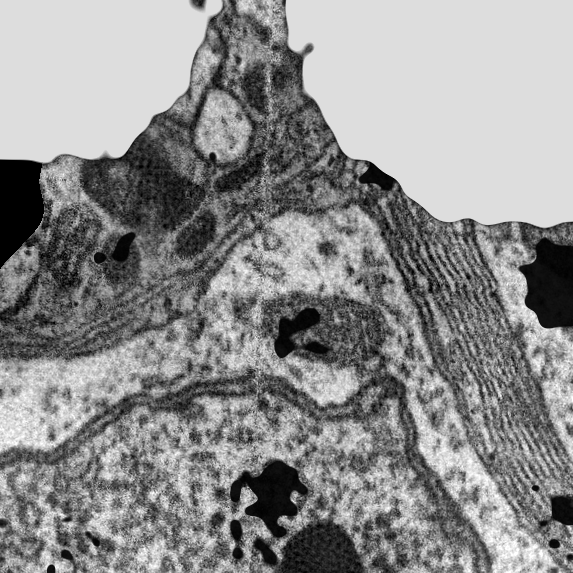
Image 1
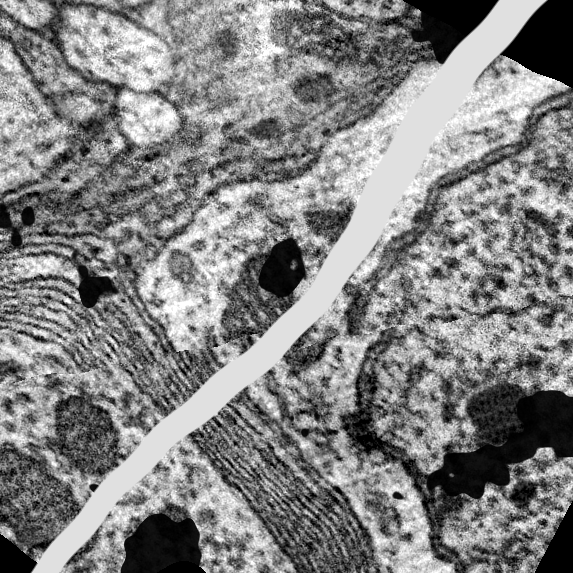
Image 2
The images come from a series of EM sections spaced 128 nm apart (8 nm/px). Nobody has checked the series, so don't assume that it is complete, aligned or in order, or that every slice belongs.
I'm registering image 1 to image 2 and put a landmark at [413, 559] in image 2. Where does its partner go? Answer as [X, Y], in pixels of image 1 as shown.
[490, 542]

